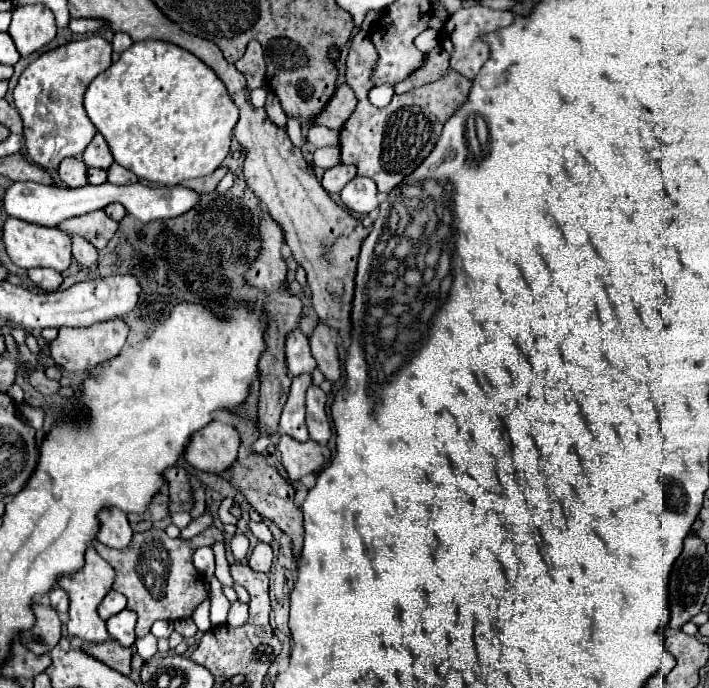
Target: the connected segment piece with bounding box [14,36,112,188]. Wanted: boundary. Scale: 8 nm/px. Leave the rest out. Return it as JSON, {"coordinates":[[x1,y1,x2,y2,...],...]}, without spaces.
{"coordinates":[[102,36,68,42,54,50,42,52,34,62,30,62,20,74,18,84,14,88,14,104,24,122,24,140,28,156,34,160,34,164,48,170,60,164,58,176,70,188,88,184,86,166,82,158,78,158,78,154,82,154,84,146,88,146,88,142,94,138,96,128,84,114,82,98,90,80,94,80,112,64,110,56,112,46]]}

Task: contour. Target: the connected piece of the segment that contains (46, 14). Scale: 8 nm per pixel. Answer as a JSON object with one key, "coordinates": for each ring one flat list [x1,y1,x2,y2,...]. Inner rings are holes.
{"coordinates":[[44,4,20,6,12,14,8,34,12,36,18,52,26,58,42,46,46,46,50,40,54,40,54,14]]}

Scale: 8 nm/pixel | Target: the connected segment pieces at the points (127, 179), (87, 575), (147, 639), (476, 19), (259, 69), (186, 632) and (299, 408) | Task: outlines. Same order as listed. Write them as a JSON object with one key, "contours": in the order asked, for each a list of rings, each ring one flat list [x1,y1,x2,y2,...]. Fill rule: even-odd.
{"contours":[[[114,162,114,164,108,168,108,182,126,186,126,184,134,184,134,182,138,182,138,176,132,174,128,168,124,168,124,166,120,166,120,164]],[[88,546,86,550,86,562,84,568,80,568,76,574,64,574,64,578,58,578,58,586,66,590,68,598,70,598,70,620,66,624,68,634,70,636,78,636,82,640,88,642,104,642,110,640,108,632,106,632,106,622,98,616,98,604,102,602,102,598,110,592,114,582,114,570,112,566,94,550,94,546]],[[146,634,142,638,136,638,136,652,144,660,150,660,156,654,156,636,154,634]],[[470,6,470,8,460,8,456,14,452,14,440,36,442,36,442,46,444,50,452,56,450,58,450,66,468,76,470,80,474,80,474,76,478,74,478,70,482,68,482,64,488,60,488,46,480,40,480,34,486,34,486,32,494,32,498,30,500,26,508,26,510,22,514,22,514,14,508,12,508,10,490,10,490,8,484,8,484,6]],[[250,42,246,48,246,54,234,64,236,70,240,70,248,82,248,88,260,88,264,84,266,74,266,62,260,42]],[[186,618,186,620,176,622,176,632,180,632,184,638,190,638,190,636,194,636,198,632,198,628,196,628,192,618]],[[300,374,292,378,290,394,288,394,288,400,284,404,284,410,278,422,278,432,288,434,298,442,308,440,308,430,304,422,304,398,306,398,306,390,310,384,312,384,310,374]]]}

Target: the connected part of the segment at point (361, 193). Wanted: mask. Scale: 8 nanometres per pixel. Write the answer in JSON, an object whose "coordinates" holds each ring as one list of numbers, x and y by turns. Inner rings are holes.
{"coordinates":[[356,176,342,188,340,198,348,210,358,212,358,214,370,214,378,208,376,194,378,194,378,190,376,190,376,184,372,182,372,178]]}

